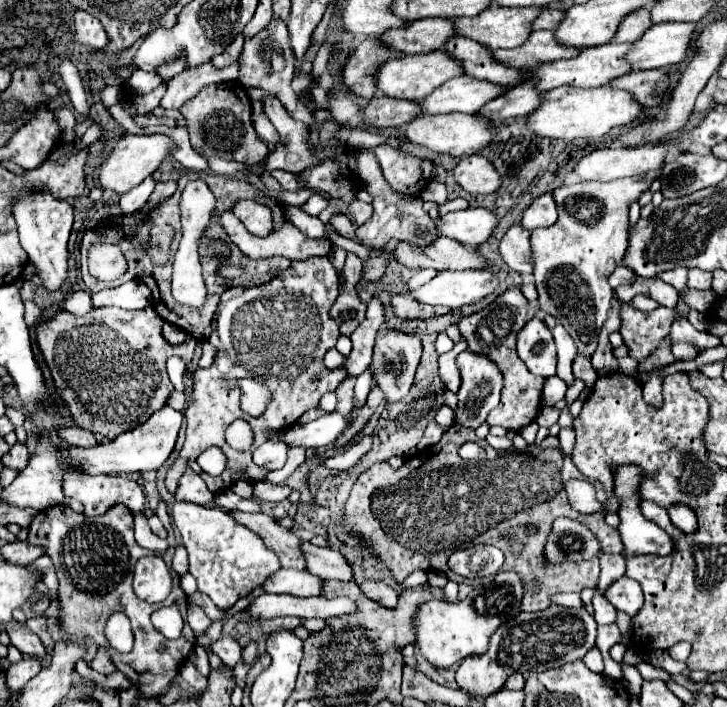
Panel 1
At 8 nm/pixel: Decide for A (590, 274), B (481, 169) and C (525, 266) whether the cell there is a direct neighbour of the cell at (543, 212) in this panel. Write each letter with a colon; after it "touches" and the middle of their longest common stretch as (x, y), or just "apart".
A: touches (557, 212)
B: apart
C: touches (524, 227)

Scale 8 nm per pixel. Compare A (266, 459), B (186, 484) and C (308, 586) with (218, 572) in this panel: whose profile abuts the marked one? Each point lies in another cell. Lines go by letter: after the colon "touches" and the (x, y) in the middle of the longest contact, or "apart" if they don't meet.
A: apart
B: touches (193, 502)
C: touches (271, 576)

